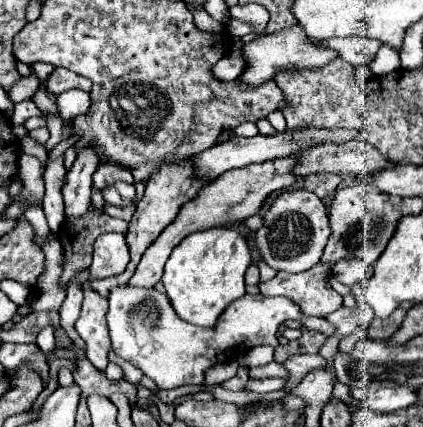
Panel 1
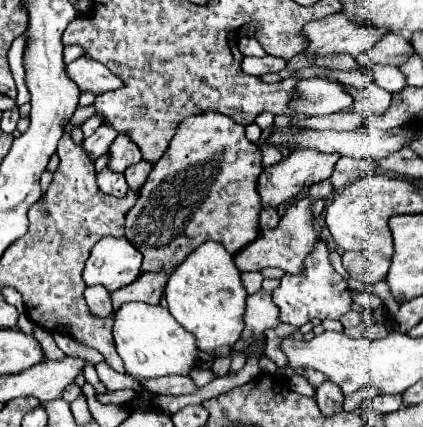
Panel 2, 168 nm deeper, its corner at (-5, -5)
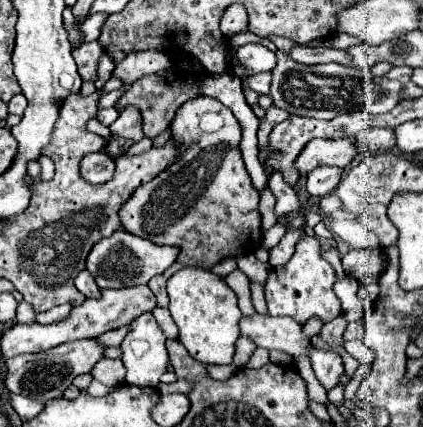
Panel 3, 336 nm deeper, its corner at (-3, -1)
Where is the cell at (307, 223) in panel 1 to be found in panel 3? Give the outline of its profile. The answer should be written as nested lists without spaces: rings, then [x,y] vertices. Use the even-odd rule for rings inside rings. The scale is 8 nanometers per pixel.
[[[319,166],[307,176],[307,192],[313,196],[327,196],[331,194],[339,180],[341,180],[343,170],[335,166]]]

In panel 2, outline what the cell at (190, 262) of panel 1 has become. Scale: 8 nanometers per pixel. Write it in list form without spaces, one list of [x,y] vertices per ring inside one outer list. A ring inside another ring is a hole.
[[[205,242],[171,274],[167,282],[165,300],[169,304],[171,316],[195,336],[201,352],[213,356],[229,356],[231,346],[241,338],[245,328],[245,298],[247,292],[241,284],[241,272],[233,264],[233,256],[215,242]]]

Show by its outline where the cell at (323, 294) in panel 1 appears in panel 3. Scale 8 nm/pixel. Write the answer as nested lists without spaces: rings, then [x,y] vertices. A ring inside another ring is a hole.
[[[305,234],[297,246],[293,258],[285,266],[277,266],[269,272],[265,284],[265,300],[271,316],[291,316],[297,322],[307,322],[311,316],[319,316],[323,322],[329,322],[341,314],[341,302],[333,292],[335,268],[321,256],[317,238]]]

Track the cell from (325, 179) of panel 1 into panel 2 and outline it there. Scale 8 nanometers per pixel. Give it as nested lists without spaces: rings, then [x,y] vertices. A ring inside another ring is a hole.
[[[341,156],[333,174],[331,174],[331,182],[335,188],[341,188],[341,186],[355,182],[355,178],[359,178],[371,170],[377,170],[377,160],[373,160],[373,158],[357,160],[357,158]]]

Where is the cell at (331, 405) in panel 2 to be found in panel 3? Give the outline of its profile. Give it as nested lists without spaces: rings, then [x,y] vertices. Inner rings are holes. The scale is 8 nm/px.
[[[311,350],[311,364],[313,364],[313,372],[315,378],[321,382],[321,386],[325,390],[331,390],[337,386],[339,378],[343,376],[345,368],[341,364],[339,354],[335,352],[325,352],[325,350]]]

